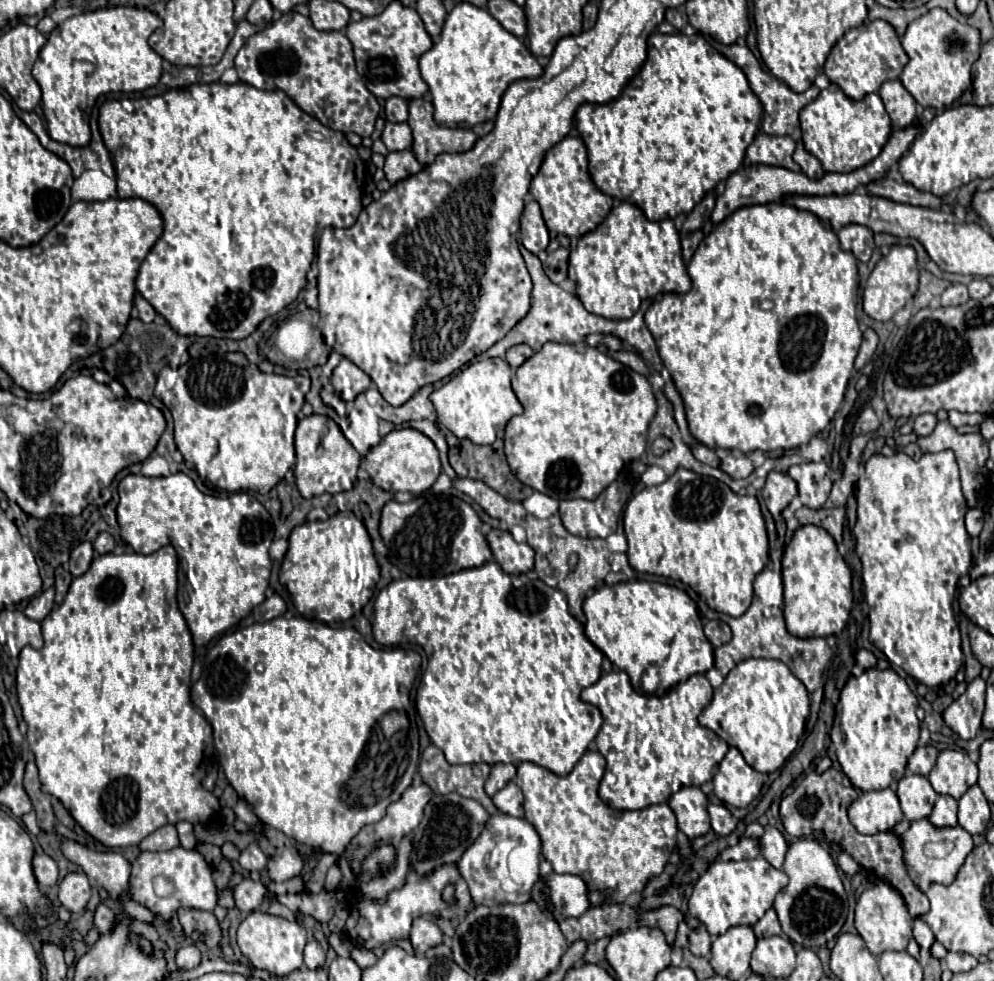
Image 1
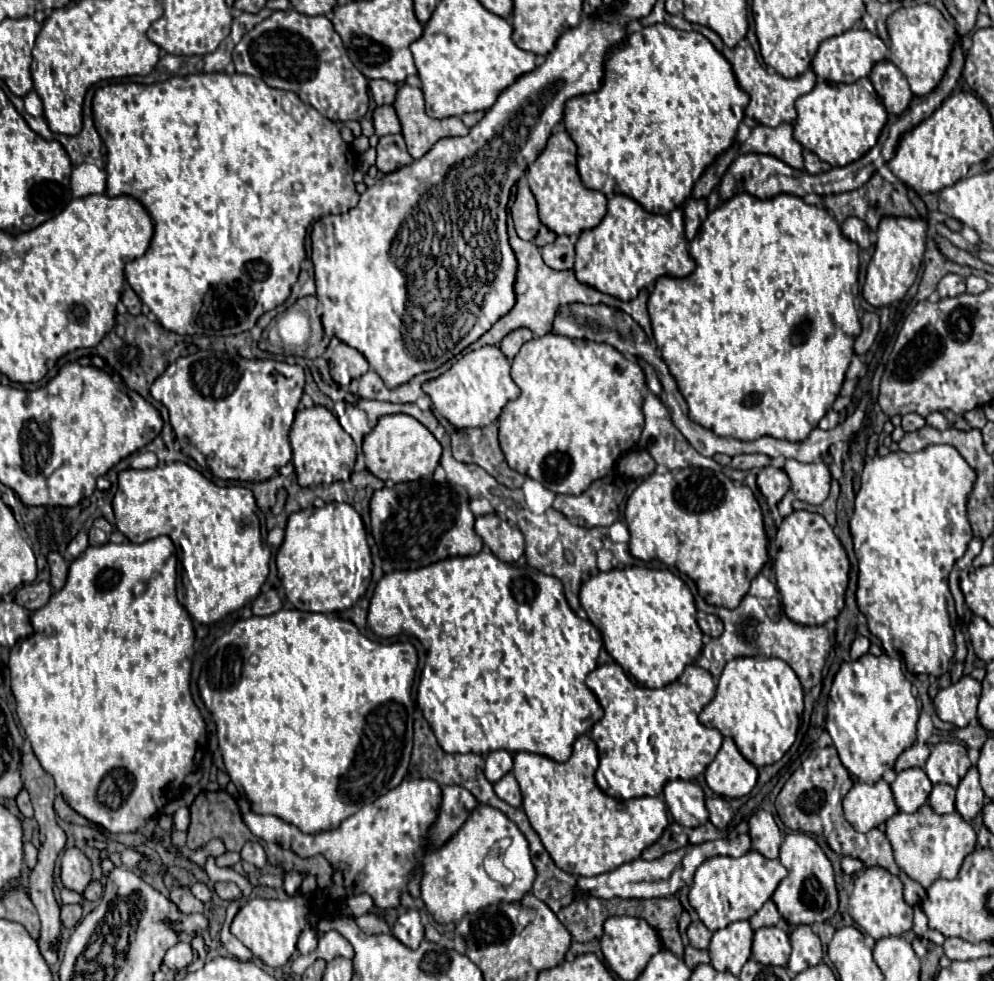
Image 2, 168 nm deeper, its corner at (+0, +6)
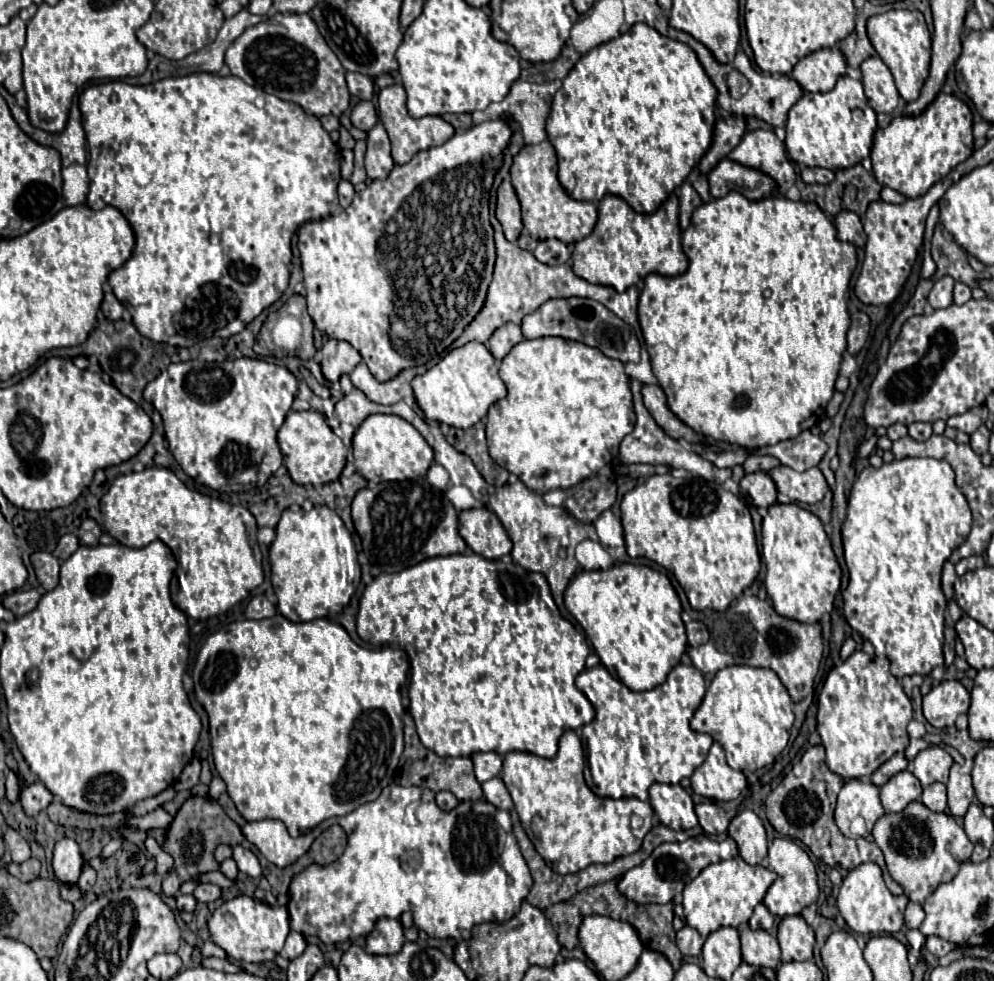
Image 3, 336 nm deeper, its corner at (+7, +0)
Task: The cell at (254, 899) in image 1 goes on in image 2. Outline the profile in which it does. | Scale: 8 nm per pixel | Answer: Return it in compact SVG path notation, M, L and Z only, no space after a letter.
M216 883L214 889L216 889L216 893L218 893L222 899L226 899L226 901L232 901L232 899L240 897L240 889L238 889L236 883Z

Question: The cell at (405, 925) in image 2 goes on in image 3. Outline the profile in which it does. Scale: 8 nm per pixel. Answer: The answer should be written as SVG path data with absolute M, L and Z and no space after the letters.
M379 919L365 939L365 951L371 955L393 955L405 943L403 927L395 919Z

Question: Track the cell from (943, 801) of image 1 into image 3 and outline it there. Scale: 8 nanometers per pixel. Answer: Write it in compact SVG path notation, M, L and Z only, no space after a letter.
M933 783L929 787L923 789L921 795L921 803L927 805L931 811L945 811L947 809L947 793L945 793L945 785L943 783Z

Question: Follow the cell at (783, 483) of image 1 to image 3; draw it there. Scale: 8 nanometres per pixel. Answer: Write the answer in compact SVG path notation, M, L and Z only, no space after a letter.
M757 471L757 473L747 473L741 481L739 481L739 487L743 493L747 493L753 503L757 507L769 507L777 501L777 489L775 489L775 483L771 481L771 477L763 471Z

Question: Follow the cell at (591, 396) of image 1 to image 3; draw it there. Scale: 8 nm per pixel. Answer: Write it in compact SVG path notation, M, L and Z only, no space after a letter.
M541 337L541 339L525 339L521 343L517 343L501 361L499 367L499 377L503 379L503 383L507 385L507 397L503 401L495 403L495 409L487 413L487 447L489 447L489 455L507 471L515 473L531 491L537 493L549 493L553 489L567 489L577 485L579 481L599 473L611 459L617 457L619 453L619 443L625 435L629 435L629 431L633 431L635 427L635 411L633 411L633 397L631 397L631 389L629 389L629 377L623 371L623 363L617 359L609 359L607 355L603 355L601 351L597 351L595 347L589 347L585 343L577 343L571 339L561 339L561 337Z

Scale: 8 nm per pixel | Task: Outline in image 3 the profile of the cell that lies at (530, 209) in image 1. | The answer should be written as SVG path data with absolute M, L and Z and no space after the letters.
M505 177L497 189L497 205L495 205L495 217L499 219L503 233L507 241L515 241L523 229L521 223L521 207L519 199L515 195L515 189L511 185L511 179Z

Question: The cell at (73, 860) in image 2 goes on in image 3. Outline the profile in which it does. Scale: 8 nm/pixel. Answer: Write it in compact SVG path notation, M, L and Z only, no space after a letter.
M61 839L55 843L55 851L53 851L53 871L55 871L55 877L61 881L61 883L67 883L67 885L75 885L79 875L81 875L81 869L83 869L83 855L79 851L79 845L77 841L73 839Z

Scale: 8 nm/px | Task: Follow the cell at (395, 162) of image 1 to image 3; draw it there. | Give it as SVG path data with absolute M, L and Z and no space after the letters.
M381 121L367 133L367 155L365 155L365 171L369 179L387 179L391 169L395 167L391 159L391 143L387 139L387 131Z

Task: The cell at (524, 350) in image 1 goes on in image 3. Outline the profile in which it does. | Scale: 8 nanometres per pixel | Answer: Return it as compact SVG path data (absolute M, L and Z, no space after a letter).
M505 323L501 325L491 337L489 337L489 343L487 343L487 349L491 351L491 355L495 359L503 359L513 345L517 345L519 341L523 341L523 333L521 333L521 327L515 325L515 323Z

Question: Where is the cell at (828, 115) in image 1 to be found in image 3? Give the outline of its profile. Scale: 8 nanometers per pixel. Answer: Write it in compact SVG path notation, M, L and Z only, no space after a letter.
M843 75L831 91L803 93L791 107L785 125L785 151L799 165L827 167L831 171L847 169L869 157L875 129L877 117L867 105L861 81Z

